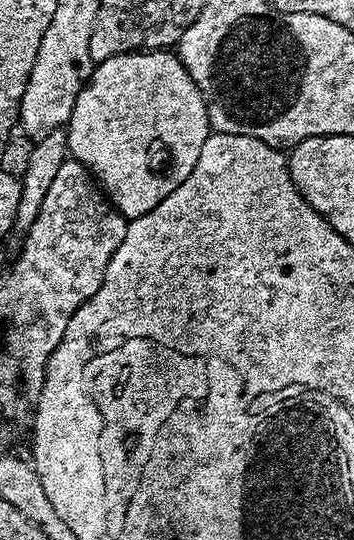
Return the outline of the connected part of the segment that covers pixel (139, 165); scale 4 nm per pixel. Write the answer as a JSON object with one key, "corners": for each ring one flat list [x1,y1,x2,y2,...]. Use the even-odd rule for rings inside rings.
{"corners":[[155,49,140,53,124,53,123,55,115,55,106,61,96,62,93,74,79,91,79,99,75,99,75,107,71,111,67,132,72,160,80,161,93,174,93,180,101,186,111,204,124,217,132,219,147,215,147,211,159,207,159,203,163,203,163,199,167,199,167,195,171,195,171,191,175,191,175,187,179,187,179,183,183,183,183,179,187,179,187,175,191,175,191,171,195,171,195,163,199,163,199,151,203,151,203,143,207,143,211,130,203,95,199,91,195,79,191,79,191,75,183,67,180,57,173,51]]}

